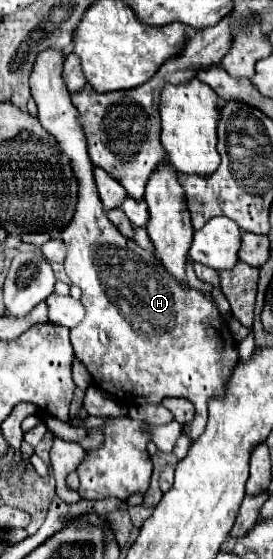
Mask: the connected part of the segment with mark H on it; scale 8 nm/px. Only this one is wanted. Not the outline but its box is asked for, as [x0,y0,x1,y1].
[29,49,239,439]

